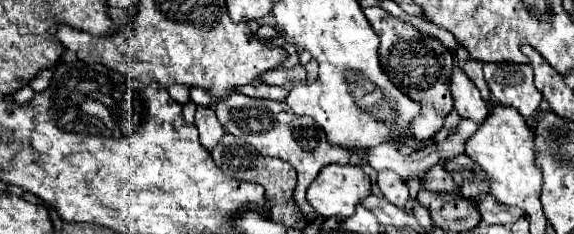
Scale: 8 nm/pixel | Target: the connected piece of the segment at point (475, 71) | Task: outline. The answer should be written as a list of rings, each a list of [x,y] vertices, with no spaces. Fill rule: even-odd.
[[[463,49],[463,53],[457,51],[457,65],[467,73],[467,77],[469,77],[469,79],[475,83],[475,87],[479,89],[481,97],[489,103],[489,101],[491,101],[491,93],[489,93],[489,87],[487,87],[487,83],[485,83],[485,79],[483,79],[483,63],[479,63],[479,61],[473,59],[473,57],[469,57],[467,51]]]

